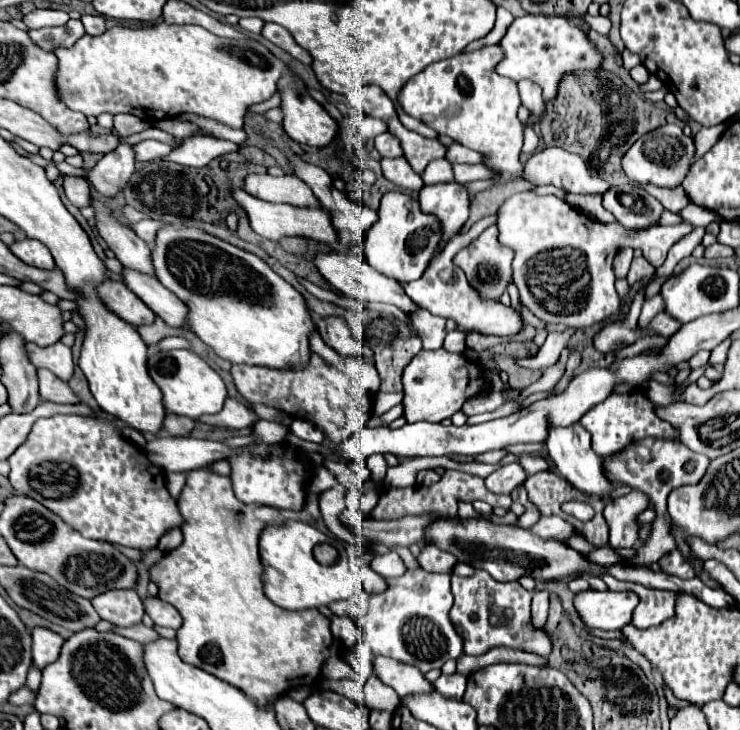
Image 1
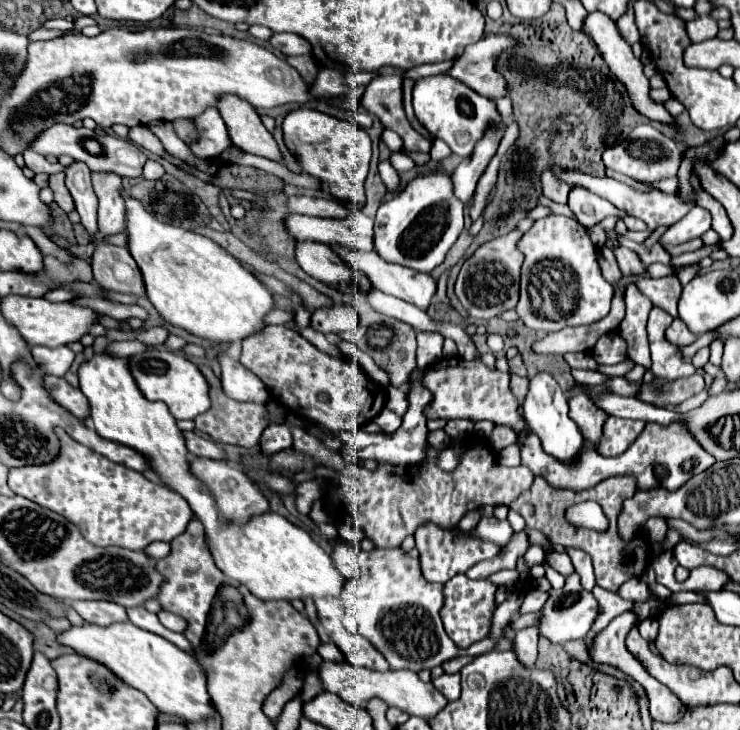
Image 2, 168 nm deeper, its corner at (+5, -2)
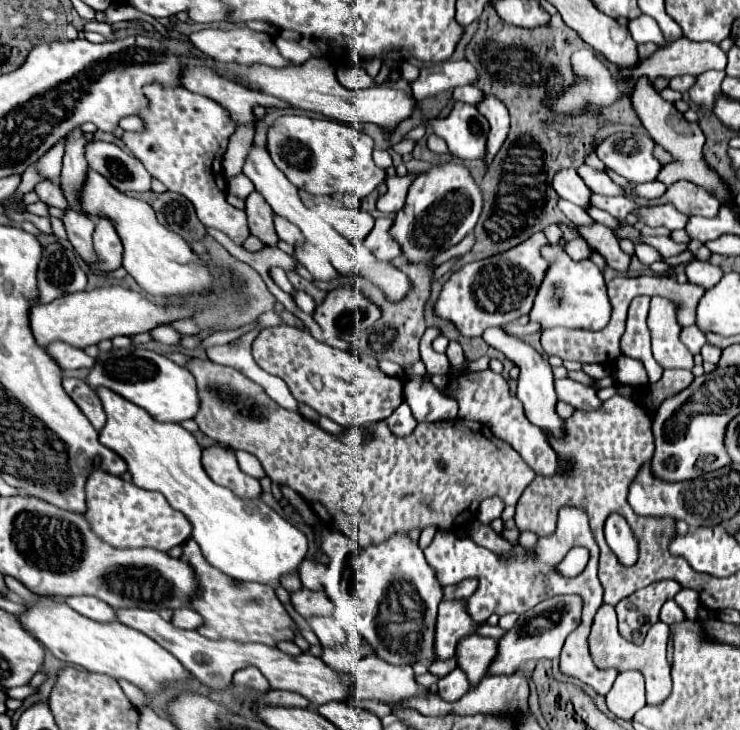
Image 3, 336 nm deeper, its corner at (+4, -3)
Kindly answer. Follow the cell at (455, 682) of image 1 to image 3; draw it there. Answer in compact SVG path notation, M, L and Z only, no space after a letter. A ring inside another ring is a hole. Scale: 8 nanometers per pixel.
M455 668L451 674L443 676L437 682L437 686L439 686L439 692L437 694L441 698L445 698L447 702L455 702L457 698L463 698L467 694L467 690L469 690L467 676L465 676L465 672L461 668Z

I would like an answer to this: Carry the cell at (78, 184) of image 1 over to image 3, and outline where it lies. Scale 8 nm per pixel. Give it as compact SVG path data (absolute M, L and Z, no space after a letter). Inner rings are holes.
M51 180L39 182L39 184L35 186L35 192L39 194L39 200L43 200L43 202L49 204L49 206L57 206L57 208L63 208L63 210L69 208L69 206L67 206L67 200L65 200L65 196L63 196L61 186L55 184L55 182L51 182Z

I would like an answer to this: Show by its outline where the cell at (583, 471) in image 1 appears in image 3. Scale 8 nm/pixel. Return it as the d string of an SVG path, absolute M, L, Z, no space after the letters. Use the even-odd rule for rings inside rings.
M487 328L487 330L483 332L483 340L485 340L487 344L491 344L493 348L501 350L509 360L513 360L513 362L519 366L521 374L519 374L517 398L521 400L521 404L523 404L523 408L525 408L527 420L529 420L533 426L537 426L537 428L541 428L541 430L547 430L551 436L563 438L563 436L565 436L565 432L563 432L565 420L563 420L563 418L557 414L557 410L555 410L555 406L557 406L557 394L555 394L553 372L551 372L549 362L543 360L541 354L539 354L535 348L531 348L529 344L521 342L521 340L515 338L515 336L505 334L501 328Z

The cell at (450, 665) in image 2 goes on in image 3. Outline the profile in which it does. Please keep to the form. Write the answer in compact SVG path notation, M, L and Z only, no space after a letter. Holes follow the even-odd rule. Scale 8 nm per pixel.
M451 658L451 660L435 660L435 662L429 666L429 672L437 674L439 678L443 678L443 676L447 676L451 670L455 670L455 668L457 668L457 660L455 660L455 658Z

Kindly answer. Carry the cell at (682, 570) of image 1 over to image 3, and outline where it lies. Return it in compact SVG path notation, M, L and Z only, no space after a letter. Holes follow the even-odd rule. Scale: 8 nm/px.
M659 580L633 592L629 598L623 598L615 606L619 618L619 634L633 644L642 644L647 630L659 620L663 602L673 598L679 590L679 582Z

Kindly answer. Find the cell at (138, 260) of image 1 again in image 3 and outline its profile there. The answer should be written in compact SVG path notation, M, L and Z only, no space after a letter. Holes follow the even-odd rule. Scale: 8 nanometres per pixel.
M79 128L67 136L63 170L59 176L59 184L69 202L69 208L73 208L81 214L85 214L85 210L81 206L81 190L85 186L85 178L87 178L87 170L89 170L87 160L83 156L85 144L87 144L87 140L83 138L83 132Z

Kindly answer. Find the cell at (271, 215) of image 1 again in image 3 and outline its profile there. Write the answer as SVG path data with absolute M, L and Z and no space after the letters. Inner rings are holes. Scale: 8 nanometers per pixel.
M393 214L377 216L373 230L365 238L365 248L369 248L379 260L393 260L401 256L399 244L389 236L389 226L393 222Z

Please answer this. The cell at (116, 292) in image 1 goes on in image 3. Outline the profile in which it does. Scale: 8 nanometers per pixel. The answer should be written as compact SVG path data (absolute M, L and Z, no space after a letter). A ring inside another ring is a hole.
M157 326L157 328L149 330L149 334L151 334L153 340L163 342L163 344L177 344L179 338L181 338L181 334L175 332L171 326Z

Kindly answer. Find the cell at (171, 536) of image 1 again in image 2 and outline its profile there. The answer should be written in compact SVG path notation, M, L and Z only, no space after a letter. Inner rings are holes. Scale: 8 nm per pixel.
M152 543L146 551L150 553L152 559L158 561L158 559L162 559L162 557L166 557L170 553L170 545L168 543Z

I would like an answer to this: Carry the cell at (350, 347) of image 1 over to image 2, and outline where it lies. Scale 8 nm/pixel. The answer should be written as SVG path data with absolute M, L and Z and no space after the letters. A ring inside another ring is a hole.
M352 305L320 307L312 313L310 325L324 335L338 335L352 331L358 325L358 311Z

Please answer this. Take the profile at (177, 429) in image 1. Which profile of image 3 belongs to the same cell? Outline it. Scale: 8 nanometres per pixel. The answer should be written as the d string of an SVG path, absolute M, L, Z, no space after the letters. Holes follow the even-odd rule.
M235 450L235 458L237 458L237 462L239 462L239 468L241 468L245 474L249 474L249 476L253 476L253 478L261 478L261 476L265 476L261 462L259 462L253 454Z

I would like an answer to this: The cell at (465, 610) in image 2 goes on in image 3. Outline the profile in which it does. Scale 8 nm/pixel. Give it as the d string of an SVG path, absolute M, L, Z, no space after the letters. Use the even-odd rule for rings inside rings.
M441 600L437 630L435 630L435 650L439 660L449 660L455 656L455 648L459 638L469 634L477 634L479 624L465 614L467 600Z

